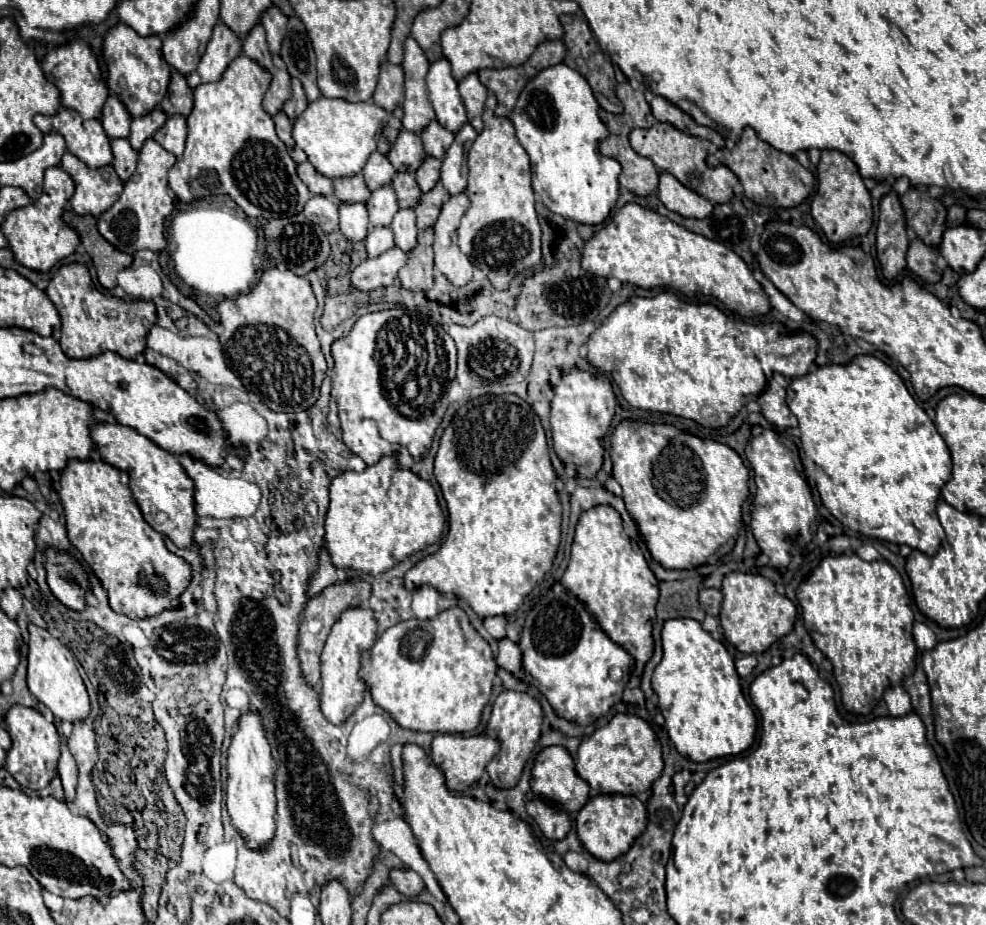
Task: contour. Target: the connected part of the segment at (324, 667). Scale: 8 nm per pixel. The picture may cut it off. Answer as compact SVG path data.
M363 607L347 609L339 617L339 621L335 621L331 633L329 633L320 657L321 711L335 725L343 723L363 701L367 685L359 675L361 673L361 651L369 649L375 643L375 637L377 637L375 613L371 613L371 609L363 609Z

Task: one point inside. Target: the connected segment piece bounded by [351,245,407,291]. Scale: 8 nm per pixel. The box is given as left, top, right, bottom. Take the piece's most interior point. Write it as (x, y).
(372, 273)

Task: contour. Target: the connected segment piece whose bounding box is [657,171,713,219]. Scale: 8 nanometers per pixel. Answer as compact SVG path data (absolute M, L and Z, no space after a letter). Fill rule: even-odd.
M661 171L659 175L659 187L657 187L657 195L661 199L661 203L673 211L679 213L683 217L695 217L695 219L703 219L707 215L711 215L713 211L713 203L709 199L705 199L703 195L687 189L685 185L681 185L671 173Z

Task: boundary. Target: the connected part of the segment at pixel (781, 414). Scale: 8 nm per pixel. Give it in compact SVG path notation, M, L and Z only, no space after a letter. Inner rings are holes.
M773 373L773 377L767 381L765 391L757 399L761 405L761 413L775 427L795 427L797 425L797 417L789 411L789 405L785 401L787 385L789 385L787 377L783 377L781 373Z

